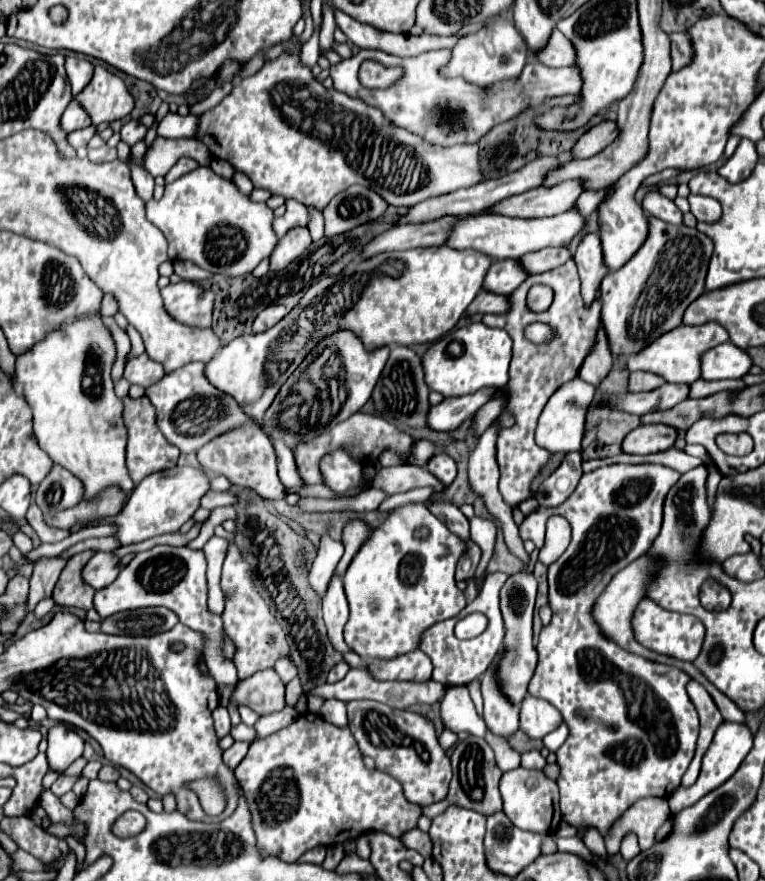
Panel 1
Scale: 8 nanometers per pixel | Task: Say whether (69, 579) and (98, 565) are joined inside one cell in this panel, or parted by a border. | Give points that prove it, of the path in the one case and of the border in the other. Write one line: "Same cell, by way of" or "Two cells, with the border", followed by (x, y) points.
Two cells, with the border (95, 552), (95, 555), (86, 563), (81, 572), (84, 583), (87, 583), (95, 590)

